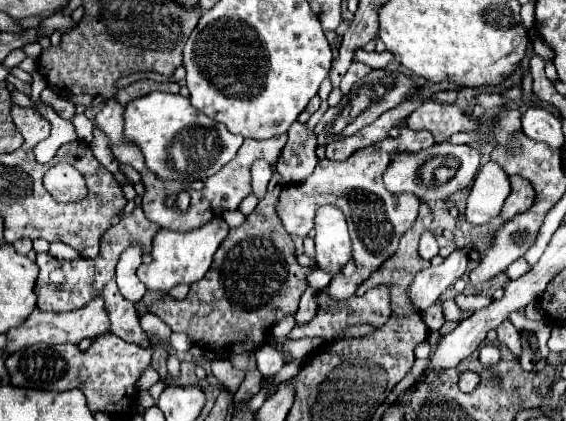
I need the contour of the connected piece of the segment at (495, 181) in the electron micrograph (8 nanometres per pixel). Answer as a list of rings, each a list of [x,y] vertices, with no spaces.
[[[489,161],[477,172],[471,194],[467,198],[465,218],[473,226],[487,224],[489,220],[501,214],[501,206],[511,192],[509,176],[501,170],[499,164]]]

